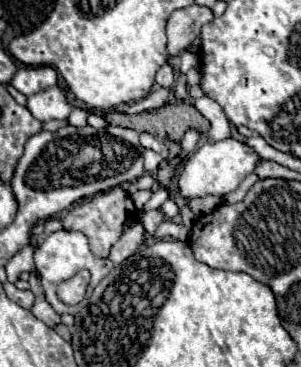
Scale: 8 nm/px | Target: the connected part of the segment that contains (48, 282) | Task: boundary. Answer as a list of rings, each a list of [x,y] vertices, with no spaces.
[[[59,230],[59,232],[53,232],[41,246],[35,248],[35,270],[41,278],[41,284],[45,288],[45,296],[47,296],[47,302],[55,308],[55,312],[59,314],[77,314],[77,310],[81,306],[67,306],[63,304],[57,294],[55,294],[55,288],[59,282],[75,276],[79,270],[89,270],[91,272],[91,288],[97,286],[111,270],[113,270],[113,262],[111,260],[103,260],[103,258],[97,258],[91,250],[89,250],[89,244],[87,244],[87,238],[83,232],[69,232],[69,230]]]

